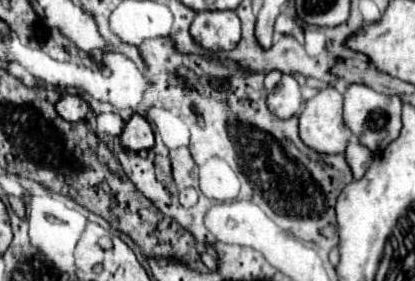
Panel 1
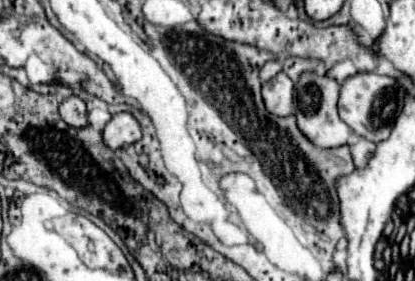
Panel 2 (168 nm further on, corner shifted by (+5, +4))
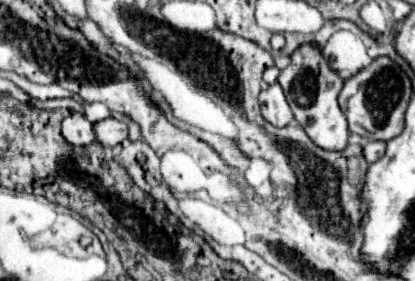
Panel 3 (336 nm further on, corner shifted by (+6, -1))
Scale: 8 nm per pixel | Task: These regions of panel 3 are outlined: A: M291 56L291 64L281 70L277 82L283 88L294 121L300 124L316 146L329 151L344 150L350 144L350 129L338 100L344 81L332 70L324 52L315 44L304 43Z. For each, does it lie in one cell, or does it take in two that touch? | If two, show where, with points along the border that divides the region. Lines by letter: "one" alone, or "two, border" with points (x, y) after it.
A: one

